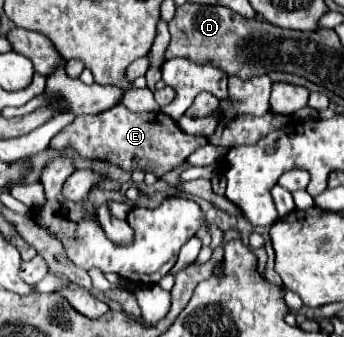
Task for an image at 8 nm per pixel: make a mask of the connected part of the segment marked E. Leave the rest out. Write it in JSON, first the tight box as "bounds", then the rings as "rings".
{"bounds":[50,103,206,177],"rings":[[[122,103],[98,115],[80,115],[72,125],[60,131],[50,147],[64,149],[74,147],[82,157],[108,159],[120,165],[126,171],[144,169],[152,171],[156,177],[162,177],[166,171],[178,167],[194,153],[198,147],[206,145],[206,137],[194,137],[184,133],[176,121],[164,113],[132,113]]]}

